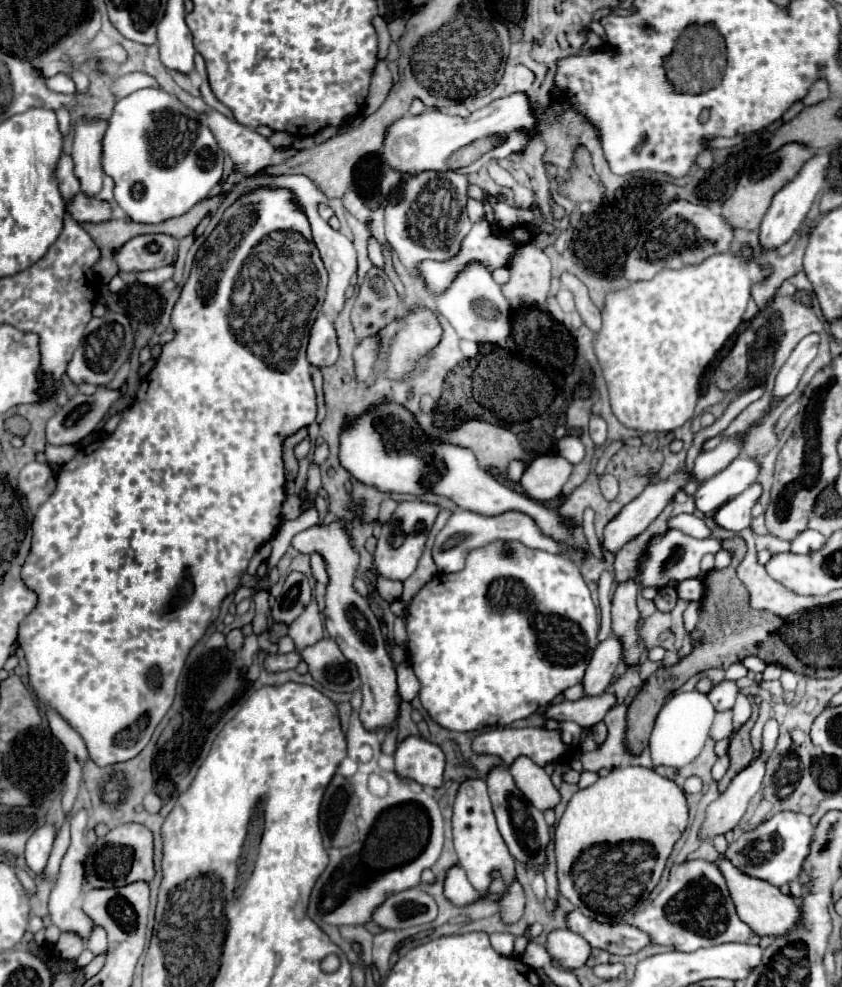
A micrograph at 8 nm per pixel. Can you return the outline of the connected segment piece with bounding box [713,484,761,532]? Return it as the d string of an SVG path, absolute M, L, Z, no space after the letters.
M757 484L749 486L745 492L741 492L739 496L735 496L727 504L723 504L713 514L713 522L719 528L731 530L731 532L741 532L741 530L749 528L749 524L751 524L751 508L759 500L759 496L761 496L761 486L757 486Z

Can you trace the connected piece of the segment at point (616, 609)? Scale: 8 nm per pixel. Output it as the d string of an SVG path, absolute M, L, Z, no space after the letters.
M633 580L617 584L613 596L613 634L623 644L623 662L629 668L639 668L641 646L639 646L639 610L635 600L639 596L639 586Z

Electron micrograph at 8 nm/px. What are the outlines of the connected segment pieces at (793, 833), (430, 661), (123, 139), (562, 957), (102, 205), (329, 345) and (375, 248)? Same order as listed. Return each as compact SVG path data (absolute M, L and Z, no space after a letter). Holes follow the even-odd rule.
M779 812L771 820L763 822L751 832L743 832L737 840L733 840L725 852L725 856L749 876L757 876L767 880L773 886L781 886L799 876L805 854L809 850L809 838L813 836L813 824L809 816L797 812Z
M491 544L479 550L473 550L467 556L467 566L461 572L453 574L437 574L433 576L409 602L405 622L407 622L407 654L409 662L415 670L415 676L421 684L419 700L423 708L429 712L429 716L443 728L455 730L455 732L471 732L471 730L483 730L489 726L505 726L515 720L523 720L531 714L535 714L539 708L545 708L551 704L555 696L559 696L565 688L579 684L585 668L589 666L589 660L593 656L593 650L597 646L597 608L591 600L591 592L579 572L579 566L559 554L549 554L545 550L531 550L521 544L511 544L515 546L515 552L511 556L505 556L499 548L501 544Z
M141 88L131 92L115 104L111 118L107 120L103 136L103 172L115 182L115 202L135 222L155 224L189 212L197 202L207 198L211 188L223 178L223 158L223 150L213 132L201 124L199 114L161 88ZM135 184L141 184L139 192L135 192Z
M553 930L547 936L547 952L561 968L573 970L587 962L591 946L571 930Z
M77 194L77 198L67 206L71 216L77 222L107 222L113 218L115 202L101 202L95 198L85 198L85 194Z
M319 314L311 328L307 360L311 366L325 368L325 366L333 366L337 358L339 358L339 344L337 344L335 326L325 314Z
M369 240L369 258L373 262L373 266L377 268L385 268L385 260L383 260L383 252L381 252L381 246L377 244L377 240Z

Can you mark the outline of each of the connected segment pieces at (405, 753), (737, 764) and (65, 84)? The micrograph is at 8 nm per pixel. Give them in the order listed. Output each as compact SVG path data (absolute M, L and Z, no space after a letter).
M407 736L395 750L395 772L423 786L441 786L445 768L443 750L419 736Z
M745 724L731 738L727 754L729 754L729 770L727 770L727 774L719 782L719 792L725 792L727 786L729 786L729 780L737 774L737 770L741 770L741 766L745 766Z
M57 74L57 76L51 76L51 78L43 78L45 80L45 86L51 90L51 92L63 92L63 94L75 94L75 82L69 74Z

